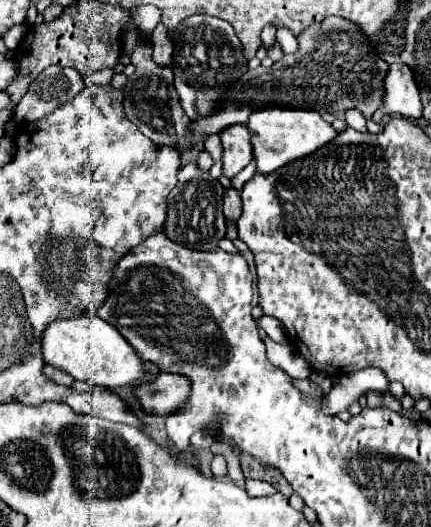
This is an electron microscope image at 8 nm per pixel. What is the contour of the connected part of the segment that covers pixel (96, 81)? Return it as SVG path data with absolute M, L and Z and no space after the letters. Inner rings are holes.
M103 69L103 71L97 71L97 73L87 75L87 77L85 77L85 83L87 83L89 87L91 87L91 85L109 85L111 77L113 77L113 71Z

